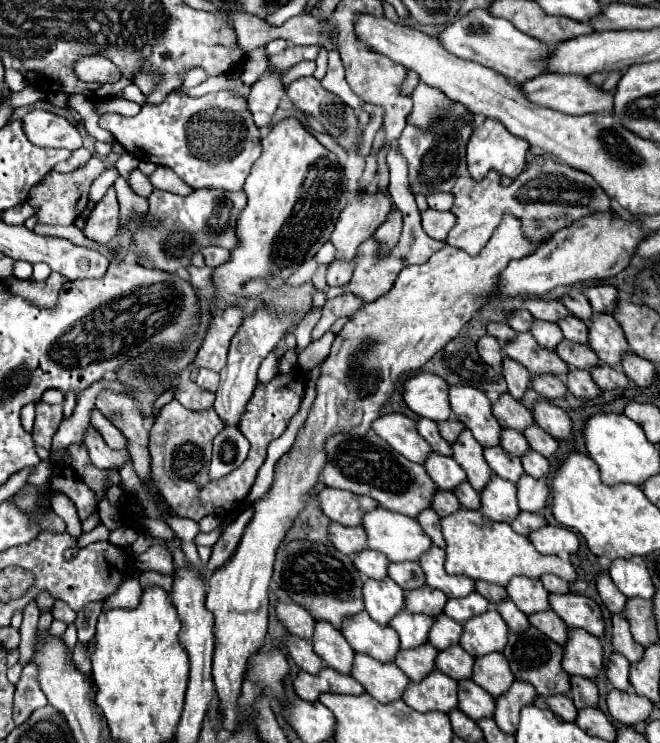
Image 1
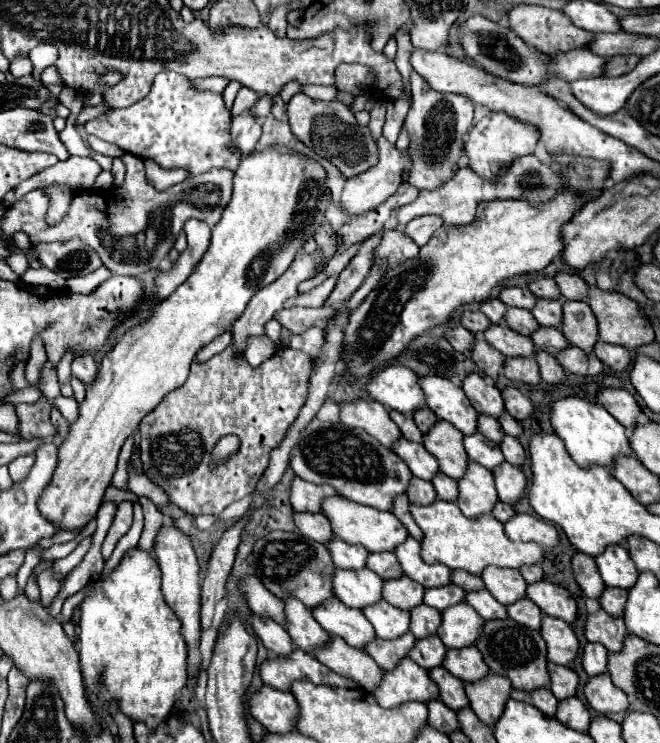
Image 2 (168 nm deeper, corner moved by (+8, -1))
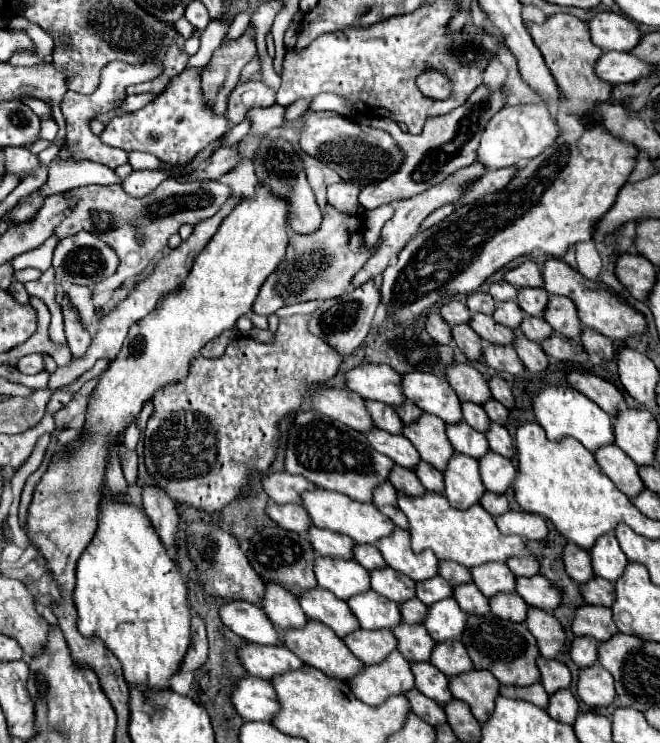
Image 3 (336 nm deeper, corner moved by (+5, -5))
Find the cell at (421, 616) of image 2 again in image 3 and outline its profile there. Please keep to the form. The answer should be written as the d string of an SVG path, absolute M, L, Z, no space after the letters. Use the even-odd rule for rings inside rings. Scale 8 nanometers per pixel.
M413 597L413 599L399 603L399 611L401 611L401 617L405 623L421 623L427 613L427 607L417 597Z

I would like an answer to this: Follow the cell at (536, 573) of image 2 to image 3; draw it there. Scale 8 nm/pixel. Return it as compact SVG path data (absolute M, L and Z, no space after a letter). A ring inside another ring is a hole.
M511 557L511 559L507 559L507 567L517 577L531 577L531 575L539 573L539 563L535 557Z

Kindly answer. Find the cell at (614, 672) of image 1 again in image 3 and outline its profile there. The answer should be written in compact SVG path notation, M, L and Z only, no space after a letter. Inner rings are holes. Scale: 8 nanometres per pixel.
M575 637L571 641L569 655L577 667L597 663L597 641L593 637Z

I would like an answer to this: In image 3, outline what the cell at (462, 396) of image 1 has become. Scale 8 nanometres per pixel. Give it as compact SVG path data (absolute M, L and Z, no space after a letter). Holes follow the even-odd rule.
M411 371L403 377L403 395L413 401L421 411L441 417L445 423L461 421L459 397L445 379L435 377L433 373Z

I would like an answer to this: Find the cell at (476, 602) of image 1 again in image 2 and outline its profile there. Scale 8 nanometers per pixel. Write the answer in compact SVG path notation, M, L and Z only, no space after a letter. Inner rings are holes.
M444 585L440 589L428 589L424 593L424 603L438 611L444 611L444 609L464 603L464 601L466 601L466 593L458 585Z

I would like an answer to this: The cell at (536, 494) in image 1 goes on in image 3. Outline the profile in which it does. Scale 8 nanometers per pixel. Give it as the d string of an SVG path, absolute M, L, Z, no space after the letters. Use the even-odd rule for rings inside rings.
M487 451L483 457L479 457L479 473L485 489L491 493L505 493L515 479L513 463L495 451Z

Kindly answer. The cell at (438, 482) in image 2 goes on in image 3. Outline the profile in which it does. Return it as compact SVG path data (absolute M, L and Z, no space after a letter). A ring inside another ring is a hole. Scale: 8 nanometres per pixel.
M419 461L413 471L415 471L415 475L417 475L419 481L421 481L421 485L423 485L427 491L437 491L437 493L443 491L443 475L441 475L441 471L437 471L433 465L429 465L429 463L425 463L425 461Z

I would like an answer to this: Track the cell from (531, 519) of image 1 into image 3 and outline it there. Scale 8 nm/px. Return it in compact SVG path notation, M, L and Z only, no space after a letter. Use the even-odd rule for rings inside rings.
M485 491L483 497L479 499L479 503L485 507L485 511L489 511L493 517L509 511L509 503L507 503L507 497L505 495L497 495L497 493L491 493L491 491Z

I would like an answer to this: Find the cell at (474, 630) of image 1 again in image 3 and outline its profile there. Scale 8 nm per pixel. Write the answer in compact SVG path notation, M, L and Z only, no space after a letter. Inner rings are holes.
M447 597L443 601L437 601L427 607L427 615L423 619L423 625L427 633L433 637L433 641L451 641L457 639L463 633L467 615L455 605L455 599Z

